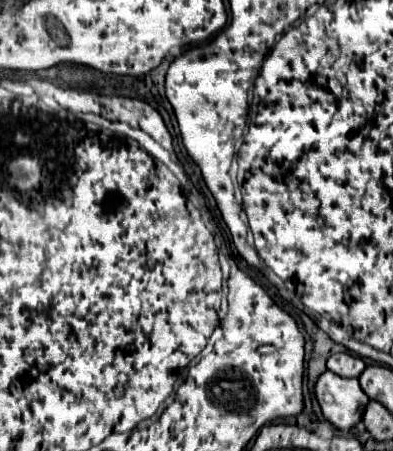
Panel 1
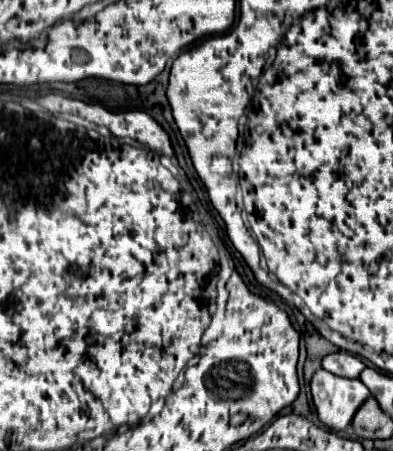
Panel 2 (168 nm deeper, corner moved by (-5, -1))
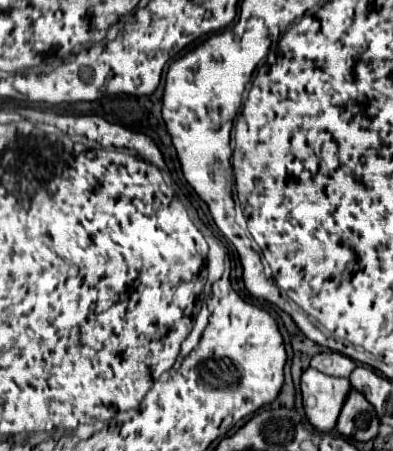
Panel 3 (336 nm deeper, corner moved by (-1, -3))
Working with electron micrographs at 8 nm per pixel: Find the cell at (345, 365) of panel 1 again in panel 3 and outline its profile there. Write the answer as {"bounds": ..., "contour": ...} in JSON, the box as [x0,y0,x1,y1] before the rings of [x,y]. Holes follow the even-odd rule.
{"bounds":[310,351,356,377],"contour":[[[322,351],[322,353],[312,357],[310,367],[318,369],[326,375],[332,375],[332,377],[348,377],[352,373],[352,369],[356,367],[356,363],[352,359],[348,359],[346,355],[342,355],[342,353]]]}

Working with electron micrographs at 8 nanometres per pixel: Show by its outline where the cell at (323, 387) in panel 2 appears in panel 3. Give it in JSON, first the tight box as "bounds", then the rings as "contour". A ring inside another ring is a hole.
{"bounds":[300,369,350,433],"contour":[[[306,369],[300,381],[302,403],[308,421],[322,433],[332,433],[340,409],[350,391],[348,379],[328,377],[316,369]]]}

